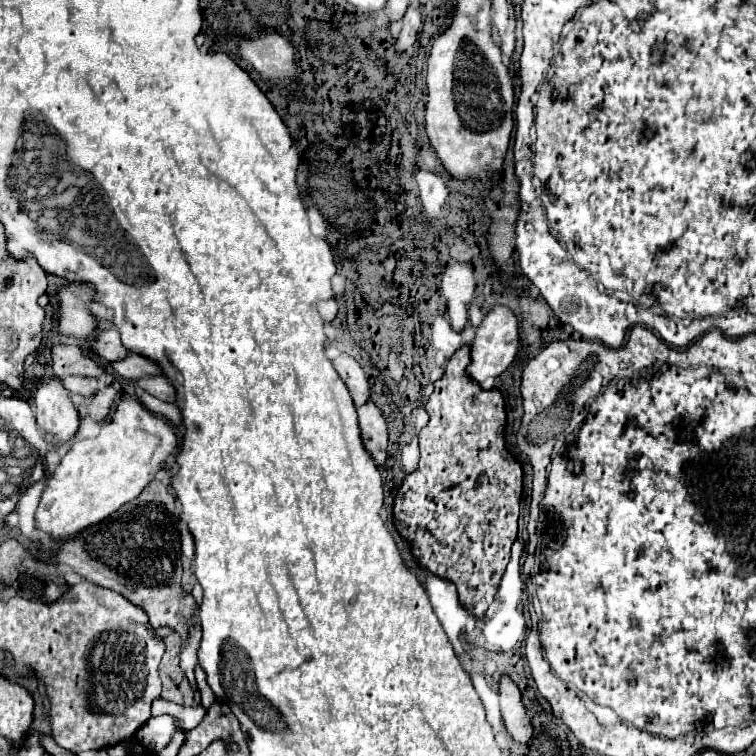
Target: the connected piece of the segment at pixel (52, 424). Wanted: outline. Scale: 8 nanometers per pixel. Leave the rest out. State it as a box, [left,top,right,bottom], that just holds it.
[33,366,79,442]

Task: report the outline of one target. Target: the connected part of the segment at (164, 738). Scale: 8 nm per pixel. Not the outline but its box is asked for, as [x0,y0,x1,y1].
[137,714,180,754]

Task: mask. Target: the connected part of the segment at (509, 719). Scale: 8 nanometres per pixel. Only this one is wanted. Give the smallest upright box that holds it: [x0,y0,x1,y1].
[499,674,533,744]

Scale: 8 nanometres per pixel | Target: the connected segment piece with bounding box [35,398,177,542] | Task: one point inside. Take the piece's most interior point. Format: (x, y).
(97, 476)

